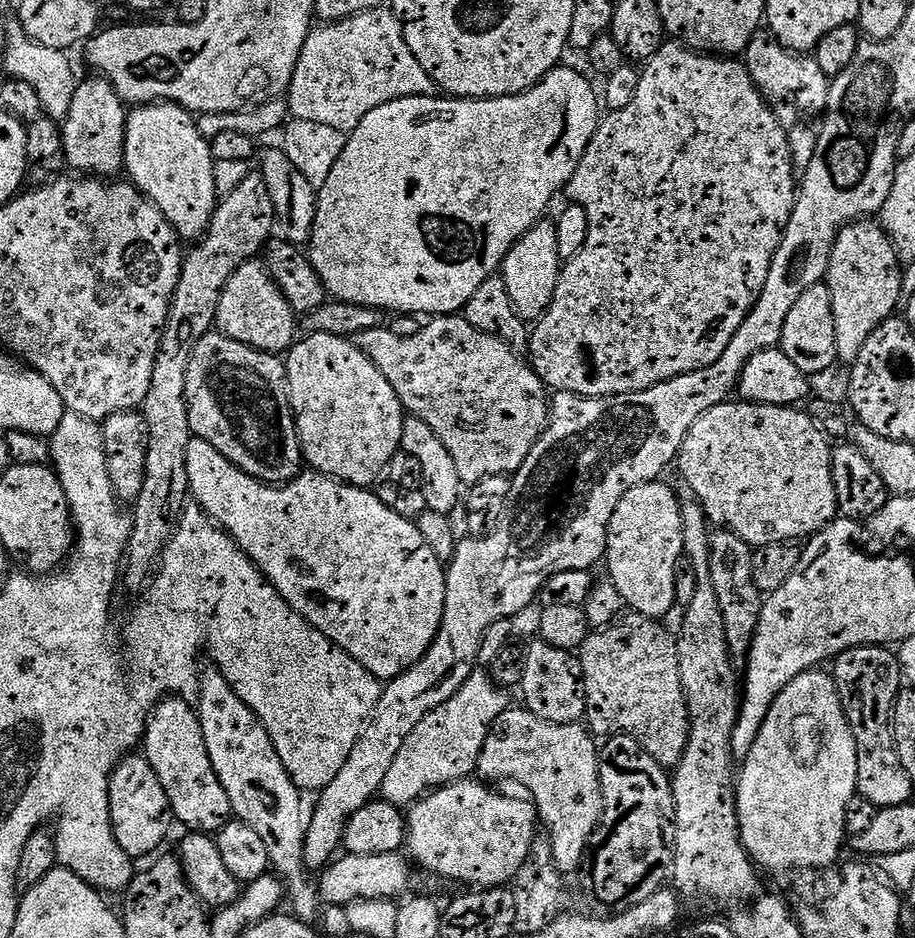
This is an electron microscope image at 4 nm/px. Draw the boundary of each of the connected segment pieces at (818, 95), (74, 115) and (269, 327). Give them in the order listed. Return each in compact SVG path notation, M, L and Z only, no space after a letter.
M758 34L743 52L742 63L747 68L754 86L768 103L768 109L779 118L781 124L785 126L799 124L812 118L808 116L819 117L827 109L830 77L824 73L822 66L818 66L815 55L799 56L796 50L782 47L778 41L772 39L771 35Z
M81 79L74 90L74 98L70 102L70 114L62 122L60 133L64 143L64 159L67 167L77 168L77 173L87 174L92 178L112 178L116 171L124 168L124 122L126 119L126 104L114 90L109 80Z
M259 259L247 260L226 282L216 311L215 327L221 336L229 336L234 342L242 342L257 352L284 354L297 339L296 324L298 328L297 313L292 311Z

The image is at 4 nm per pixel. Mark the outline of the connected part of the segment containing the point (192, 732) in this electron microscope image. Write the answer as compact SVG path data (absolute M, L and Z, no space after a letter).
M199 715L149 716L148 727L144 729L142 755L150 762L154 774L158 774L158 782L162 782L162 790L166 790L171 815L175 819L177 816L185 824L185 829L215 834L233 819L230 798L226 798L226 790L222 790L222 782L218 782L218 774L214 774L210 754L206 754L206 738L202 738Z

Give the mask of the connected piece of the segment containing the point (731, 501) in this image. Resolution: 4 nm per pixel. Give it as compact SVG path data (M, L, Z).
M725 402L719 404L710 409L706 414L702 414L698 418L698 422L694 422L694 426L690 426L690 430L682 442L678 457L678 469L680 468L680 476L684 479L685 486L692 491L689 493L700 503L702 510L708 515L709 521L711 521L717 529L738 534L738 538L742 538L742 542L751 544L753 549L761 548L767 544L800 542L805 538L815 536L817 532L822 532L826 525L831 524L838 516L836 491L834 490L834 478L832 477L833 445L830 443L829 437L825 436L824 431L812 421L807 411L801 410L799 407L784 407L782 405L764 405L745 402L732 403L733 402Z

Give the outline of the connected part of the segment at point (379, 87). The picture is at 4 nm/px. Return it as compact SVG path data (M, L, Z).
M391 7L371 8L345 20L313 27L302 46L292 84L286 93L289 113L306 122L322 122L351 134L378 106L411 96L435 96L435 82L406 46L404 29Z

